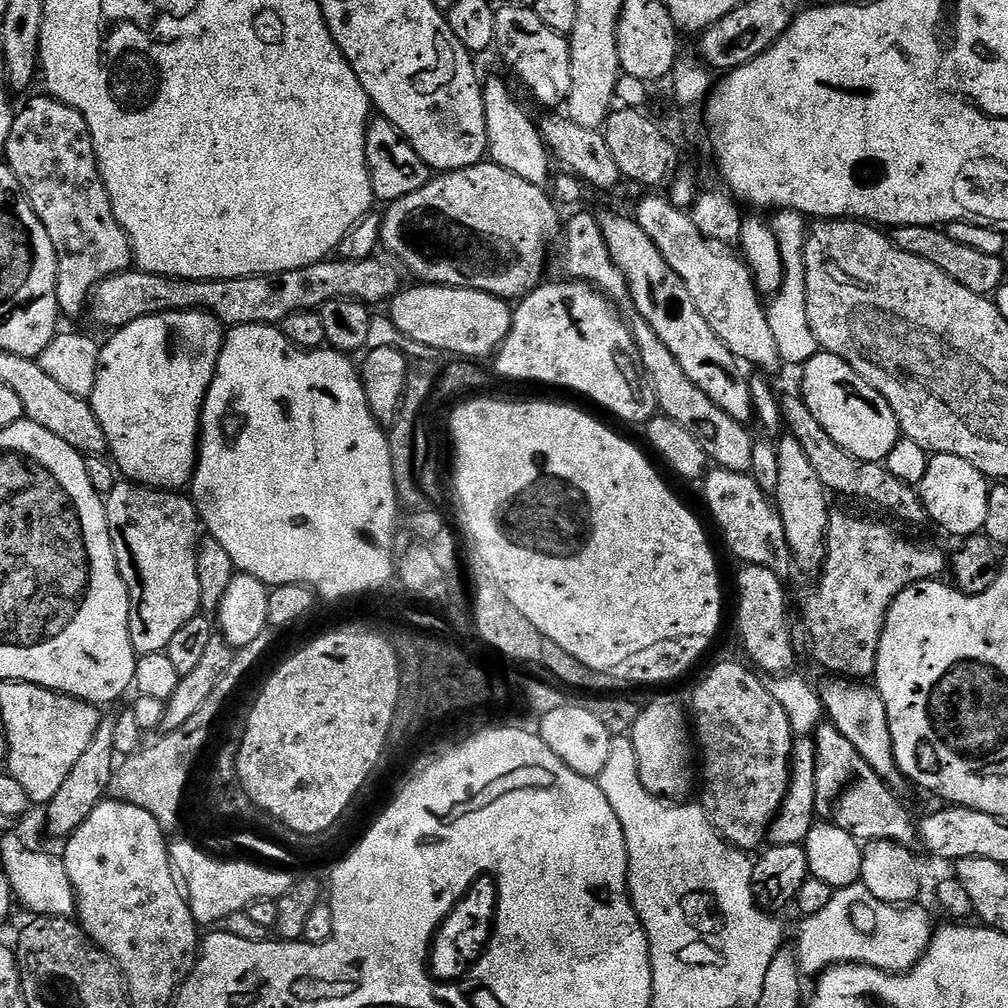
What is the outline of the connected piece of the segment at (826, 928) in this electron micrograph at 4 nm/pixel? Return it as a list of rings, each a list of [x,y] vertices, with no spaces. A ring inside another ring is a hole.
[[[863,883],[833,891],[830,906],[826,906],[822,914],[806,916],[799,921],[800,937],[794,943],[794,951],[800,961],[801,973],[805,977],[816,978],[836,964],[865,964],[883,972],[907,974],[924,957],[924,951],[928,948],[934,931],[931,914],[924,908],[916,907],[882,902],[874,898],[874,894],[870,894],[870,890],[866,890]]]

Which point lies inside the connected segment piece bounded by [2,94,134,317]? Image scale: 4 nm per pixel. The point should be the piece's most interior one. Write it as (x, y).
(50, 151)

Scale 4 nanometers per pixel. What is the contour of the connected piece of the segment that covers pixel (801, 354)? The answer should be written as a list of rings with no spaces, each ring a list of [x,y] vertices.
[[[780,210],[771,217],[773,234],[778,238],[778,250],[781,254],[783,276],[779,288],[767,301],[770,331],[774,334],[774,342],[778,342],[778,352],[785,365],[802,366],[820,351],[818,338],[814,338],[814,330],[810,330],[810,318],[806,318],[806,266],[804,265],[804,238],[808,234],[809,223],[800,212]]]

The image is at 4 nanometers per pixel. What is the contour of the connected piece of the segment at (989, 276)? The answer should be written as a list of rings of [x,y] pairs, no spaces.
[[[902,226],[891,229],[890,239],[906,254],[914,254],[914,258],[922,258],[922,262],[930,262],[942,270],[942,274],[950,274],[956,284],[966,286],[966,290],[974,290],[974,294],[991,297],[1000,285],[1005,283],[1004,260],[994,254],[981,254],[971,246],[962,246],[962,242],[954,242],[947,231],[936,226]]]

